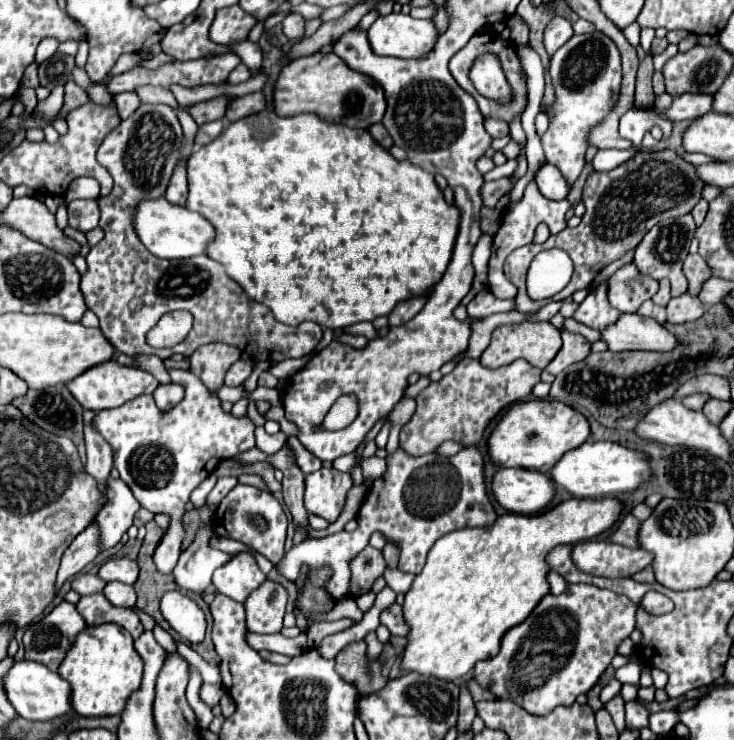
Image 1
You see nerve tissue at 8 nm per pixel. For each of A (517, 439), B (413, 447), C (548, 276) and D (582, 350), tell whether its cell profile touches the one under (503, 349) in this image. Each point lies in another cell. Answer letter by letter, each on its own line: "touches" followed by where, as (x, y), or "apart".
A: apart
B: touches (509, 363)
C: apart
D: touches (557, 351)

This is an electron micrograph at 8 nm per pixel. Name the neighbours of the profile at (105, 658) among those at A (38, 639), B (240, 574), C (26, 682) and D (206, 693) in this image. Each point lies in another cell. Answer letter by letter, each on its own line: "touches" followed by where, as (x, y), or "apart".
A: touches (70, 648)
B: apart
C: touches (70, 689)
D: apart

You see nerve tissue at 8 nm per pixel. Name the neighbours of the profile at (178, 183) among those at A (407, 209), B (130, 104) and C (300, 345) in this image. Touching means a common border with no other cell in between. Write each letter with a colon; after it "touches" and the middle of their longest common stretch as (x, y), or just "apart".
A: touches (187, 183)
B: apart
C: touches (170, 177)

